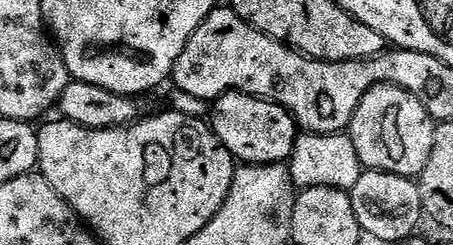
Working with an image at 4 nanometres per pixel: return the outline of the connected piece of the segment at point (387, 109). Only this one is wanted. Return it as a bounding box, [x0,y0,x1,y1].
[350,86,436,179]

